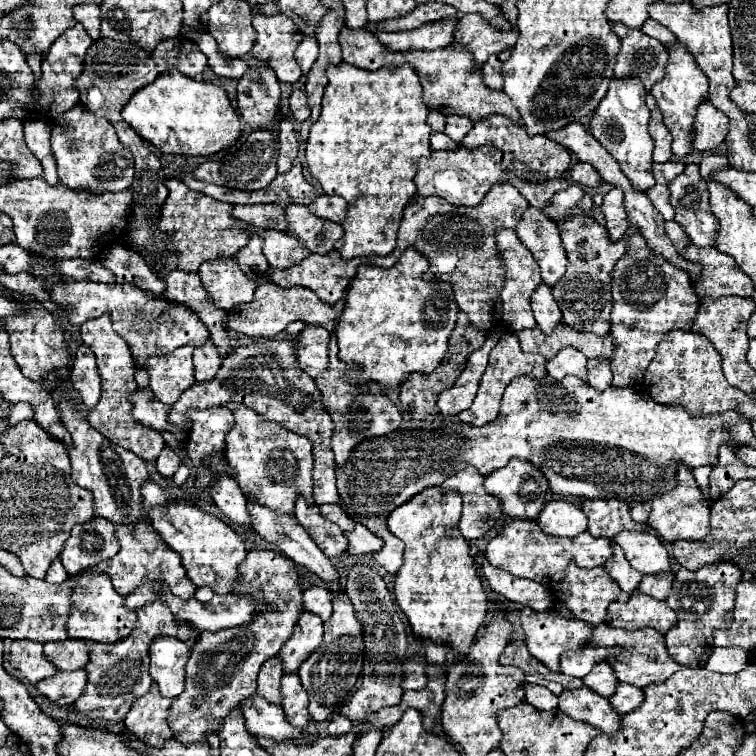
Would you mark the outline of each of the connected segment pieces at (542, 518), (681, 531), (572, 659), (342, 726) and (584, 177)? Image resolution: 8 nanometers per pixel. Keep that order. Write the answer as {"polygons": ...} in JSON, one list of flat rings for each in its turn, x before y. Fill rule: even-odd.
{"polygons":[[[550,501,540,511,536,523,546,535,554,537,576,537,586,531,588,519,584,511,568,501]],[[684,465,678,467,678,487,662,497,652,499,652,513,648,523,656,529,656,533,672,543,678,539,692,539,692,541,700,541,708,535,710,531,710,507,706,505,700,487,696,483,696,479,692,477,692,471]],[[582,647,580,651,564,651,560,655,560,673,572,675,572,677,584,677,592,667,600,661,604,661,606,653,612,649,604,647]],[[336,715,336,717,330,721,330,725,328,725,328,733,330,733,332,737,342,735,342,733,348,733,350,729,352,729,352,721,350,721,348,717,342,717,342,715]],[[576,163,572,169,570,169,570,179,578,185,588,185,588,187,598,187,602,185,602,179,598,175,598,171,588,165,588,163]]]}

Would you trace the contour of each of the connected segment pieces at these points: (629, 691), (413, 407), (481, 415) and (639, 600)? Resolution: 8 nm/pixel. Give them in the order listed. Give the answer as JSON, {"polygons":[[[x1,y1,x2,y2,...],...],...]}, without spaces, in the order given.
{"polygons":[[[618,683,616,693,610,697,610,701,614,711,618,711,618,715,626,715,644,701,644,693,642,689,632,687,630,683]],[[458,313,458,321,456,321,456,327,450,335,450,341,448,341,448,355,446,359,440,363,440,367,430,373,430,375,420,375,420,373,412,373,406,381,404,387,400,387,400,403,402,403,402,411,408,413,412,419,420,421,420,419,426,419,428,415,436,415,438,413,438,395,452,387,456,383,456,379,460,377,460,373,466,369,466,361,470,357,472,351,480,349,482,343,486,341,486,335,482,331,476,331,476,327,472,327,472,323,468,321,468,317,464,313]],[[506,333,498,345,492,349,490,353,490,363,482,375,482,381,480,381,480,389,478,389,478,395,472,403,470,409,462,411,458,415,458,419,462,423,472,423,476,427,482,427,486,423,492,423,496,417,500,417,500,399,504,395,504,389,508,387,508,383,514,379,514,377,520,377,520,375,530,375,534,379,544,379,546,377,546,359,538,353,524,353,520,349,520,343,516,341,516,335,514,333]],[[632,593,628,603,610,603,606,613,606,625,628,631,652,627,664,635,676,623,676,613,664,601,652,599,644,593]]]}

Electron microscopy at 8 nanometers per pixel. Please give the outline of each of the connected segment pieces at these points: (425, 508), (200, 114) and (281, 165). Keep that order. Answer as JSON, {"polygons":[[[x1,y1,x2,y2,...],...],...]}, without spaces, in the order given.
{"polygons":[[[430,487,420,495,416,495,414,499,410,499,408,503,396,507,388,517,388,529,406,543,404,563,396,573,396,581,394,581,396,601,402,613,408,617,414,637,428,639,438,645,442,643,450,645,456,657,466,655,480,625,486,619,486,609,488,609,488,599,482,589,476,563,468,553,468,541,458,531,460,513,462,513,462,499,456,491,442,493,438,491,438,487]],[[178,69,160,75,154,83,134,93,130,103,122,109,122,119,160,153,174,155,208,157,234,145,242,133,240,119,226,91,206,81,194,81]],[[290,121,280,123,280,151,278,151,278,173,288,173,292,161,298,155,298,137,296,127]]]}

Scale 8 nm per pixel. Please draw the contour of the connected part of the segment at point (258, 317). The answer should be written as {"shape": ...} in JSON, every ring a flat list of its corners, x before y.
{"shape":[[266,281,260,283,260,299,254,299,250,303,244,303,236,309,232,309,232,331,238,331,242,335,250,337,274,337,276,333,284,331,292,321,304,321,308,325,320,325,326,331,336,329,336,311,332,305,324,303,314,291,304,287,292,287,282,289,280,285]]}

